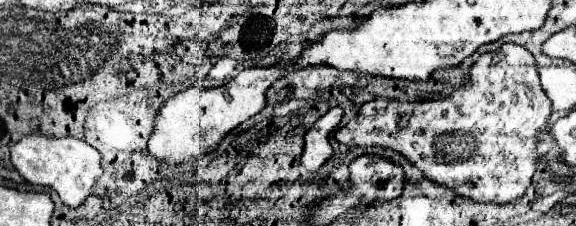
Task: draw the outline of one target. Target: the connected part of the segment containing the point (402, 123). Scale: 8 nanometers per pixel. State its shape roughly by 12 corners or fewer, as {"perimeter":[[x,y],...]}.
{"perimeter":[[502,44],[446,98],[365,103],[346,148],[392,148],[474,202],[524,196],[550,118]]}

